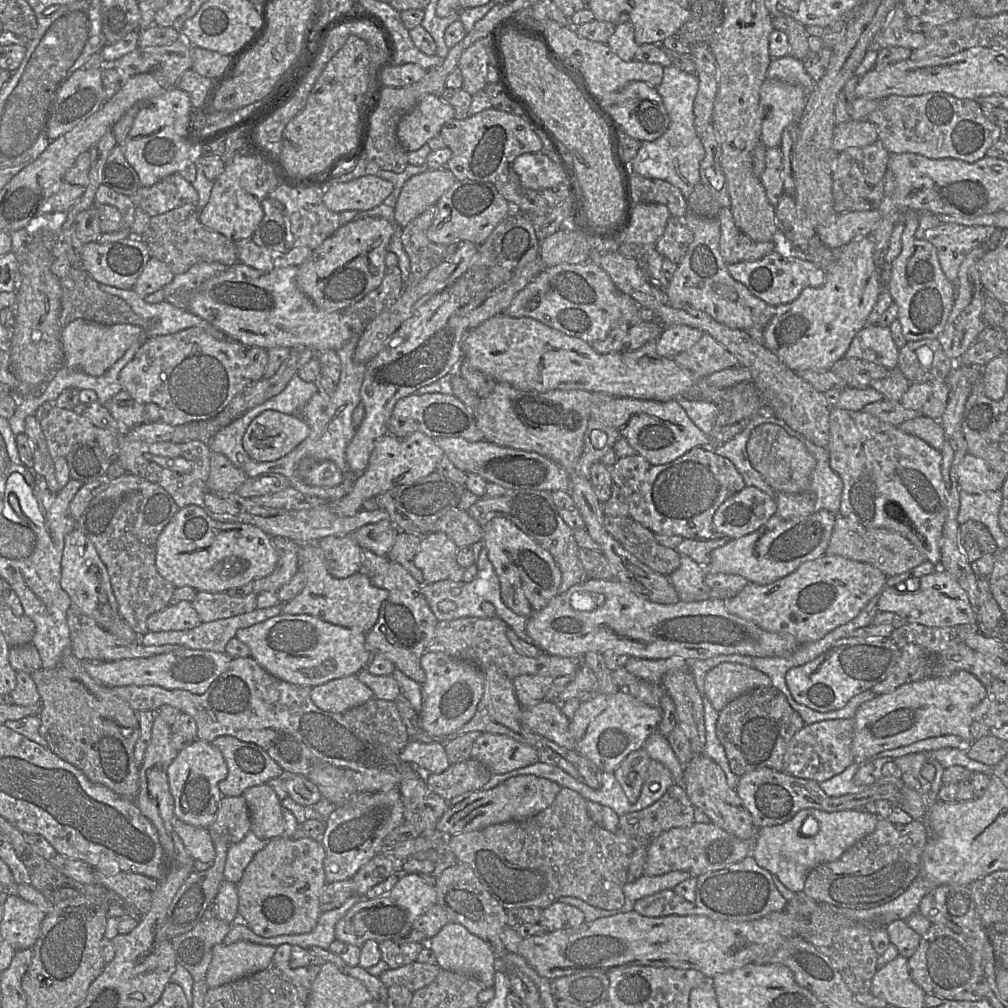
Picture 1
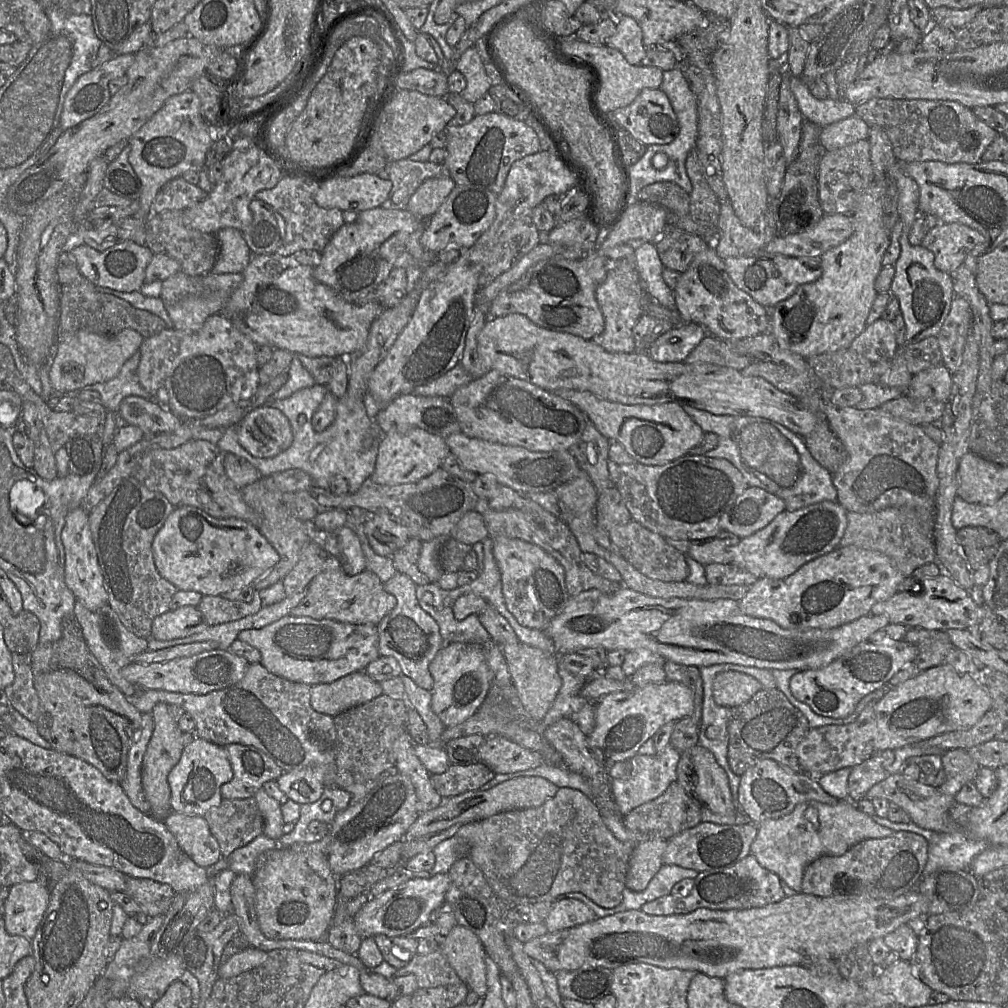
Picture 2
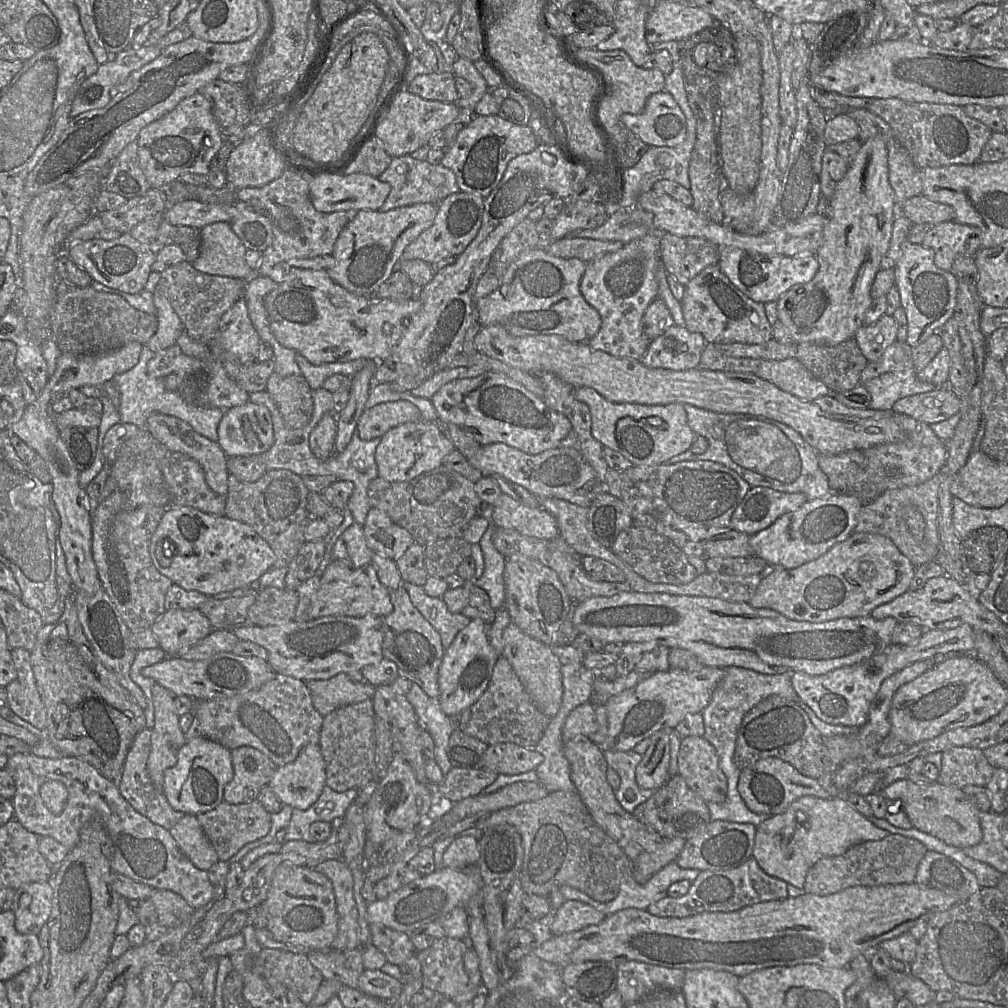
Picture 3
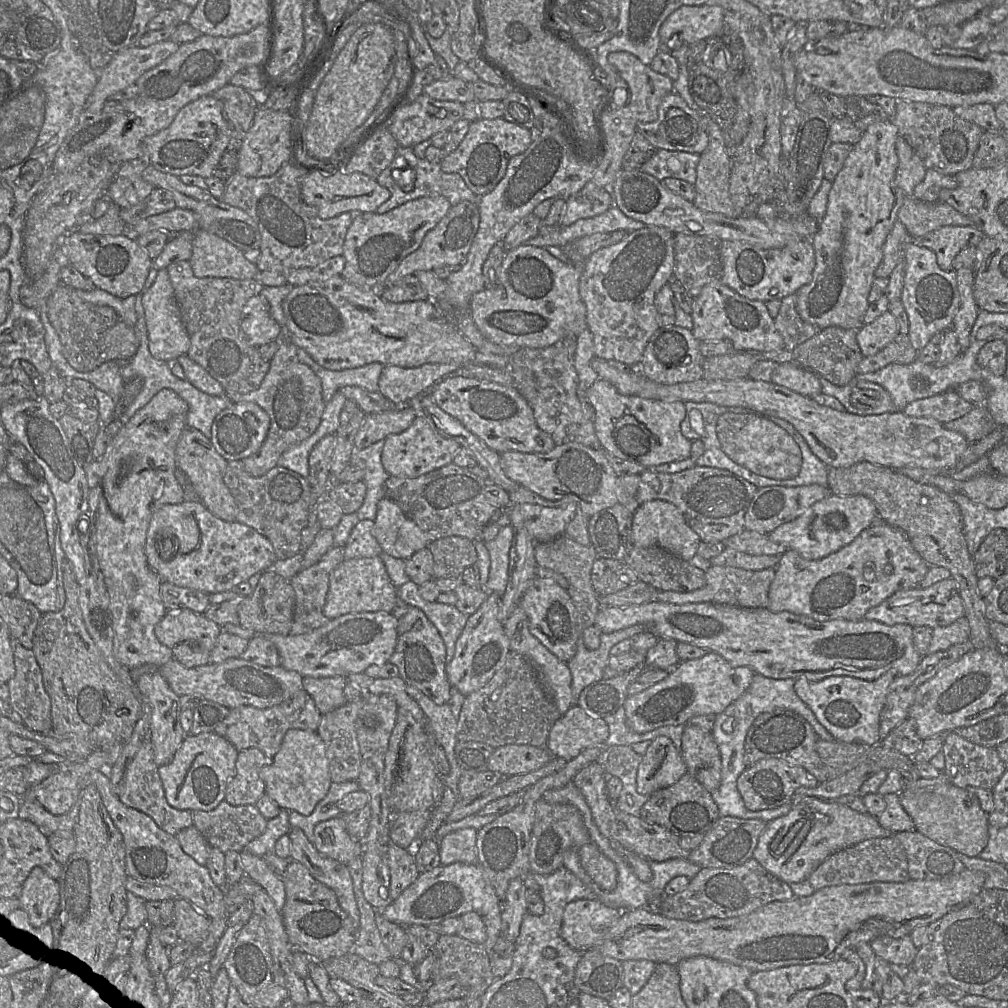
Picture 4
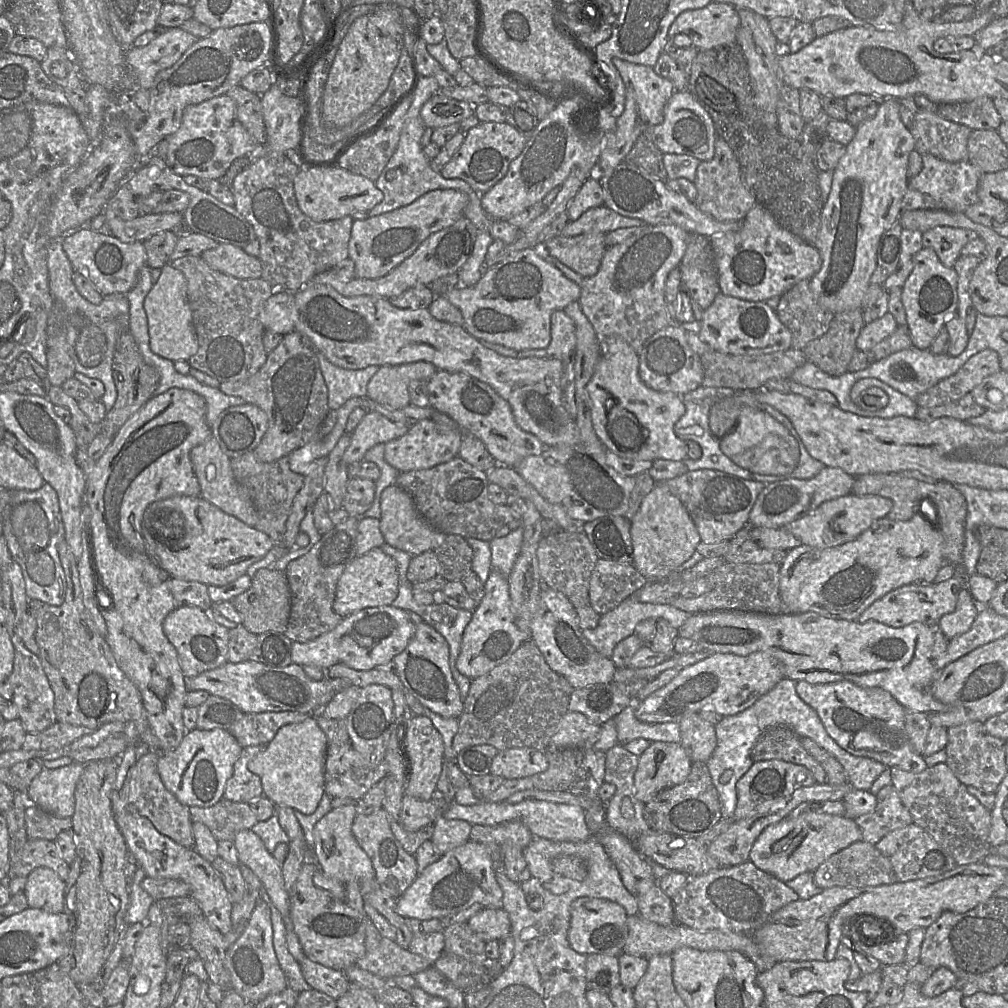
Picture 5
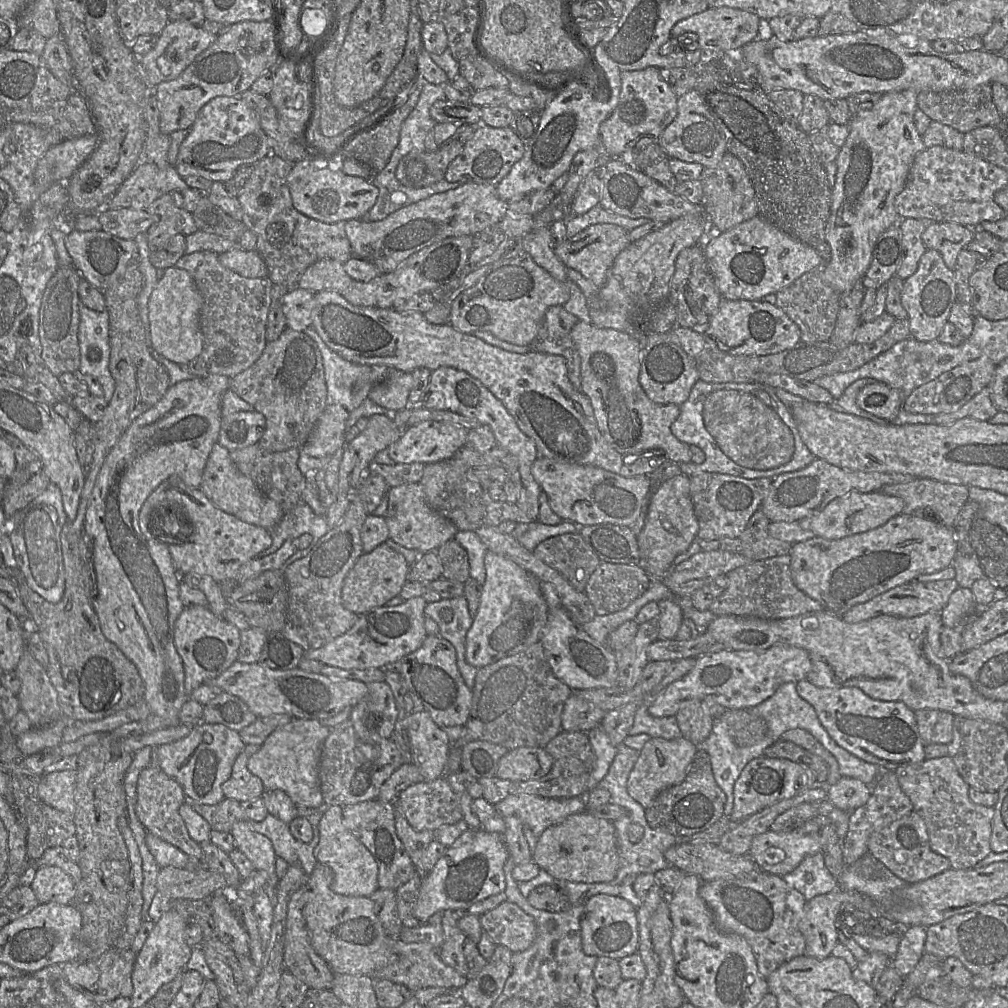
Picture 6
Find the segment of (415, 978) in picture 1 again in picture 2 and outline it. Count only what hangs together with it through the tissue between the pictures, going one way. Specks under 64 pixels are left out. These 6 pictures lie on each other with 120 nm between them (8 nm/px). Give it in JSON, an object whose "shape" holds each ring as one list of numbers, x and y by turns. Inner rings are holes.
{"shape":[[440,947,426,955,416,954,408,965,396,971,394,978,408,974,416,976,418,988,435,988,462,982]]}

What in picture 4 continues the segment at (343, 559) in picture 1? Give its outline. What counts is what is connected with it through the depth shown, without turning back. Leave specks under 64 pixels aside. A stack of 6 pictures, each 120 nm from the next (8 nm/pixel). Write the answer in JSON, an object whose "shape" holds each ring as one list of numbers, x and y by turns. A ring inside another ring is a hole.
{"shape":[[360,520,352,529,350,536,344,546,344,558,368,558,379,556,382,548,372,535,374,526,372,520]]}

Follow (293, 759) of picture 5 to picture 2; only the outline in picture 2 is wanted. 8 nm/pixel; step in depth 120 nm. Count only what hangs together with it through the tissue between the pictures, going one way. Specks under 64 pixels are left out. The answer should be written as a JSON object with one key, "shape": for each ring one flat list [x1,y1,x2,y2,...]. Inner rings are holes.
{"shape":[[311,767,284,772,276,782,288,799,298,804,312,804,318,801,325,787]]}

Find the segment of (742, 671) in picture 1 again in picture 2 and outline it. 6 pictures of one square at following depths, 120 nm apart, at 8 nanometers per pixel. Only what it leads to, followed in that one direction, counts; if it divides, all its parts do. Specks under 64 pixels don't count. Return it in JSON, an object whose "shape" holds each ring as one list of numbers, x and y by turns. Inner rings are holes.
{"shape":[[736,671,718,674,713,682,713,699,722,707,734,708,749,701,762,690,762,685,755,678]]}

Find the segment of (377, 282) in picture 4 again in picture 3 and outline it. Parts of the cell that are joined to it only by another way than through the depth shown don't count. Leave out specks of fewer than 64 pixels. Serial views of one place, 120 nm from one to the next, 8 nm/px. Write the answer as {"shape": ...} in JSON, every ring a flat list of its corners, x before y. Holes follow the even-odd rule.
{"shape":[[419,203,409,206,394,208,387,212,380,210,359,210,356,217,349,221,336,240,332,256,335,265,326,270,330,278,345,288,347,291,363,297,377,298,376,293,381,286,396,270,403,252,424,230,434,223,438,205,434,203]]}

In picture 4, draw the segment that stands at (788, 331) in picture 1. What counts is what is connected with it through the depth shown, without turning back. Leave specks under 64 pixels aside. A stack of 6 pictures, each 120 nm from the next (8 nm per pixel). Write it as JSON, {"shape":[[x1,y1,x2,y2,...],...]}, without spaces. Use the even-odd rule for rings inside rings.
{"shape":[[890,121,876,122,868,126,861,139,853,145,842,169,833,181,828,196,826,213,819,221,818,231,811,238,815,252,816,266,812,281,800,287,797,292,797,312,807,323,820,330,831,326,844,329,859,329,868,309,875,271,883,259,885,241,898,219,906,195,895,183,899,159,896,152,896,140,899,136,897,127]]}

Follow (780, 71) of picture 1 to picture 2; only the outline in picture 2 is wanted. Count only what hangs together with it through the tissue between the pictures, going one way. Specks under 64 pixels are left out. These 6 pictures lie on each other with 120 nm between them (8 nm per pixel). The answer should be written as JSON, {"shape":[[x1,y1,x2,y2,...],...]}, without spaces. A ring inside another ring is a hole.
{"shape":[[790,74,790,88,804,121,811,121,822,128,856,113,855,106,845,99,815,98,801,77]]}

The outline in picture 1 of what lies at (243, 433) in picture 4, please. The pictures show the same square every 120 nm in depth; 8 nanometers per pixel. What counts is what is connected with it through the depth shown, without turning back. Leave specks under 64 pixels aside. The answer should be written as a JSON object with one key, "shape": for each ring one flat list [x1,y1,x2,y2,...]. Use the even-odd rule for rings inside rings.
{"shape":[[265,410,248,425,242,445,257,462,271,462,294,450,309,435,310,429,300,415]]}

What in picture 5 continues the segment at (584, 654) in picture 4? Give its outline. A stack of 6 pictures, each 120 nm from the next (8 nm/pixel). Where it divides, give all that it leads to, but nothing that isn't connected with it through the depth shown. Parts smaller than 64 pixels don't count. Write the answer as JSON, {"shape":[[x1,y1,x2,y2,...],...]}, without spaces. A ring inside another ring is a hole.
{"shape":[[630,596,609,612,600,615,596,628,582,630,587,641,604,657,610,658,614,647,624,638,634,633,636,625,646,619,664,619,678,629,691,616,691,613,680,610,670,604,652,604,638,601]]}

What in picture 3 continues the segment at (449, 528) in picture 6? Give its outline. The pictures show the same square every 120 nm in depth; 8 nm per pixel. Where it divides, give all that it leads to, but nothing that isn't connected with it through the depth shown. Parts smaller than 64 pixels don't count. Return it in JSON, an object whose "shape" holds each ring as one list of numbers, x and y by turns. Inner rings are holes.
{"shape":[[371,507,363,531,368,547,396,561,415,542,411,533,396,524,383,510]]}

